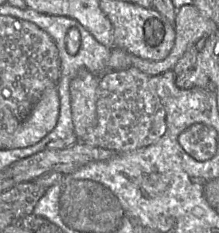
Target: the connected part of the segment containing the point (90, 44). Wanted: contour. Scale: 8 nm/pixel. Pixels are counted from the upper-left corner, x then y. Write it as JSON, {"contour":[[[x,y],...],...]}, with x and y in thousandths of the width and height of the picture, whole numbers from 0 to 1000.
{"contour":[[[370,124],[370,189],[352,232],[301,245],[311,262],[347,266],[338,288],[356,300],[388,292],[425,318],[484,309],[507,210],[452,185],[425,150]]]}

